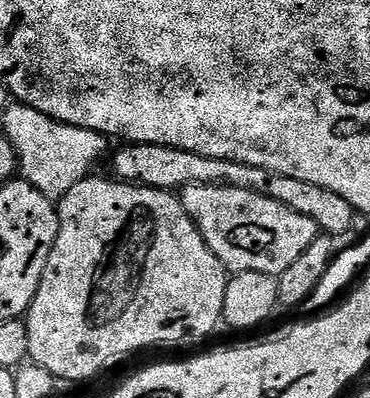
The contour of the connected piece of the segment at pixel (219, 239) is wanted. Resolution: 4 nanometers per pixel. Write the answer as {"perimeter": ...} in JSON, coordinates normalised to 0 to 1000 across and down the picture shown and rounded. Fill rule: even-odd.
{"perimeter":[[[505,465],[486,487],[489,515],[538,570],[554,608],[595,651],[622,688],[719,686],[749,696],[862,590],[849,555],[808,530],[786,530],[765,510],[684,475],[622,465]]]}

